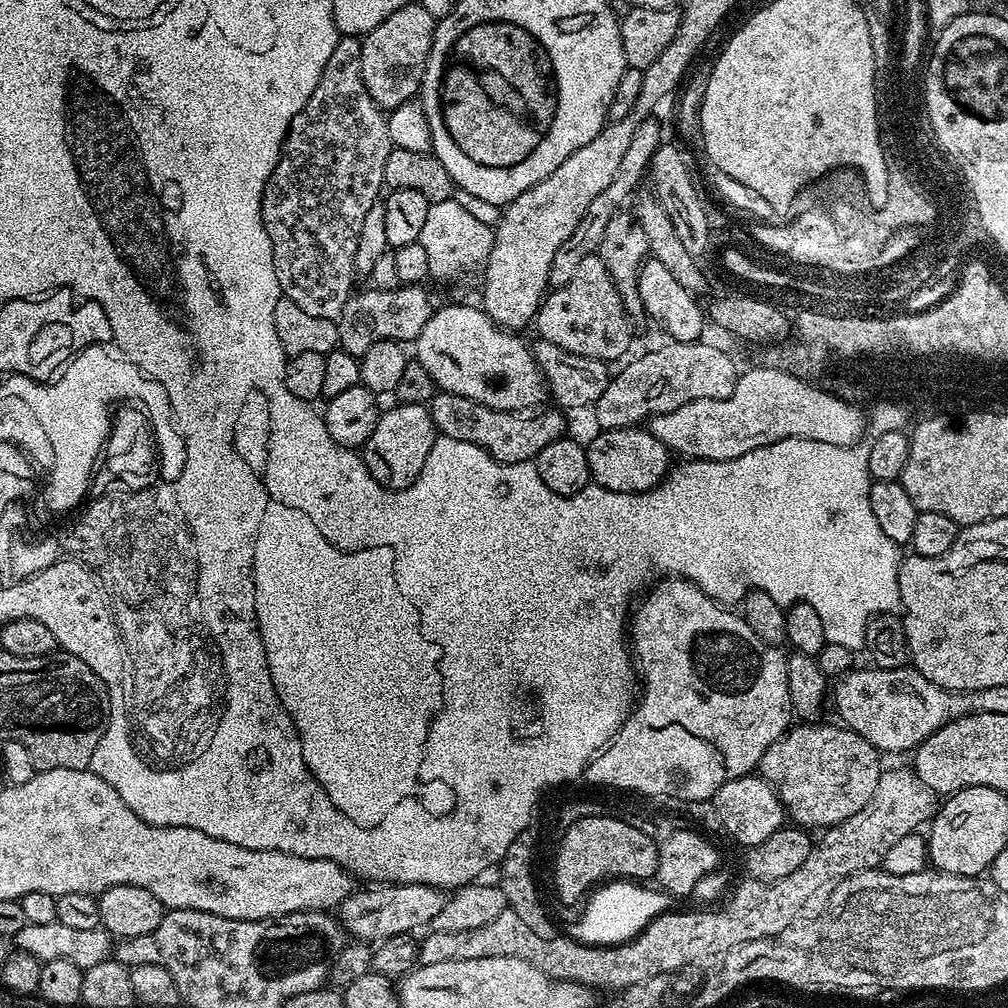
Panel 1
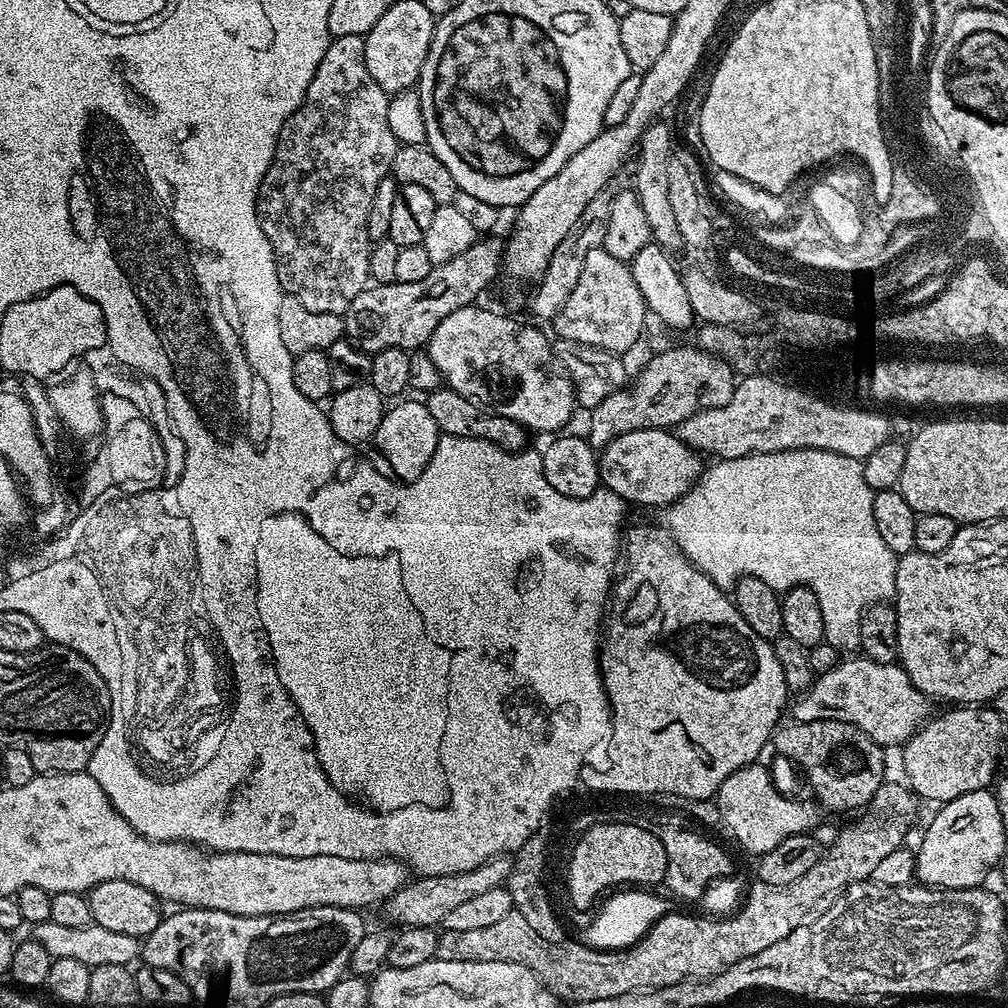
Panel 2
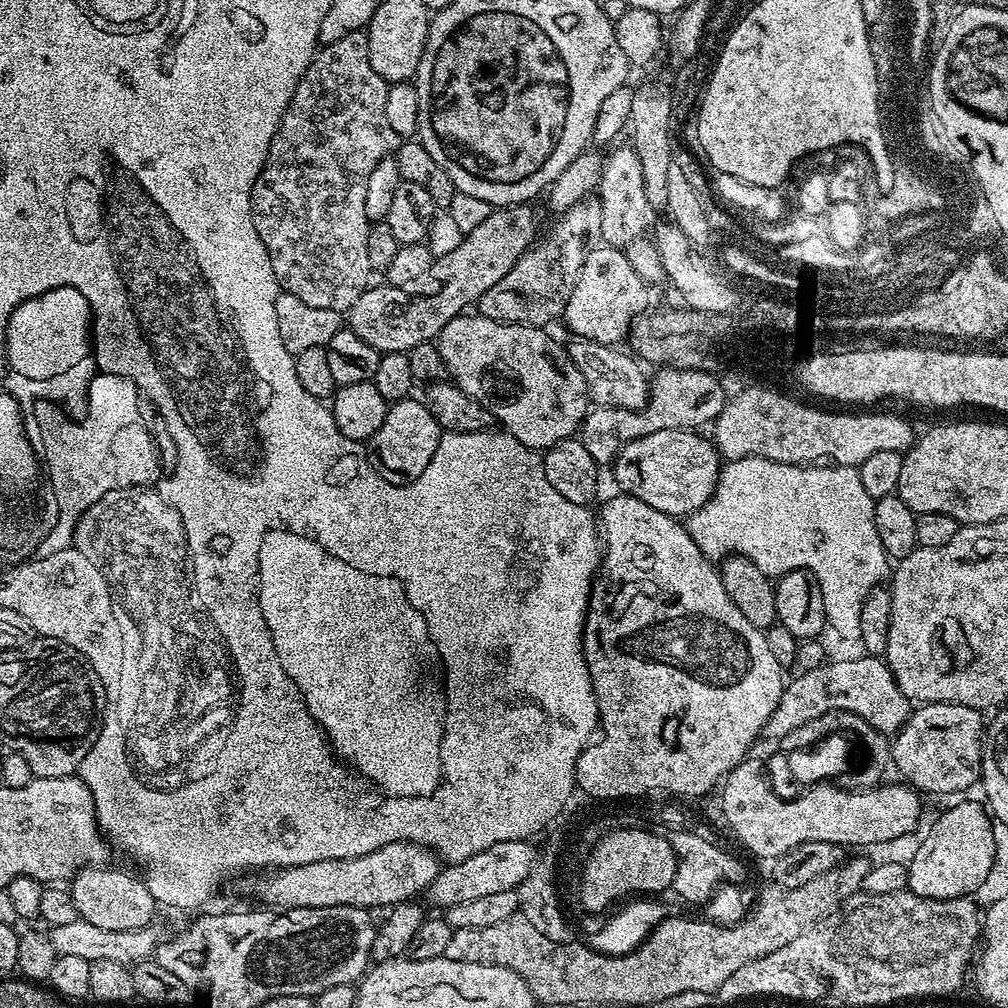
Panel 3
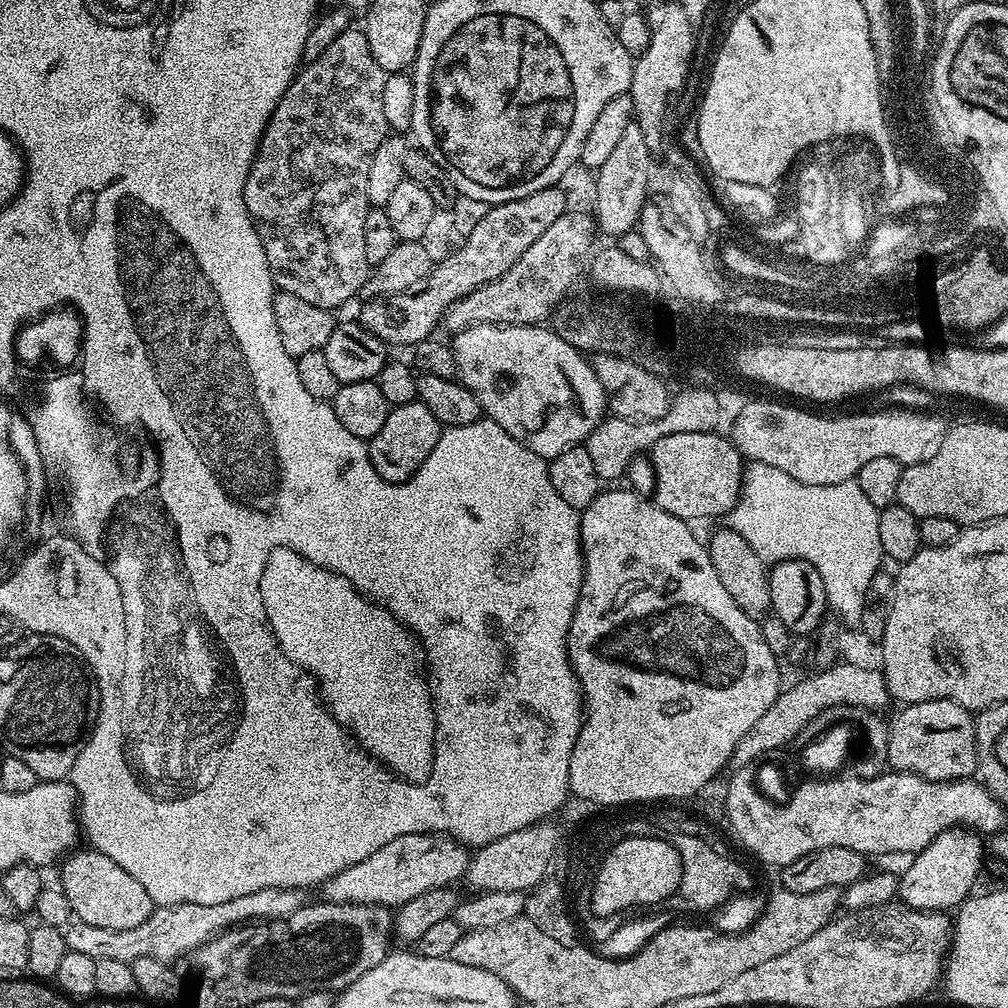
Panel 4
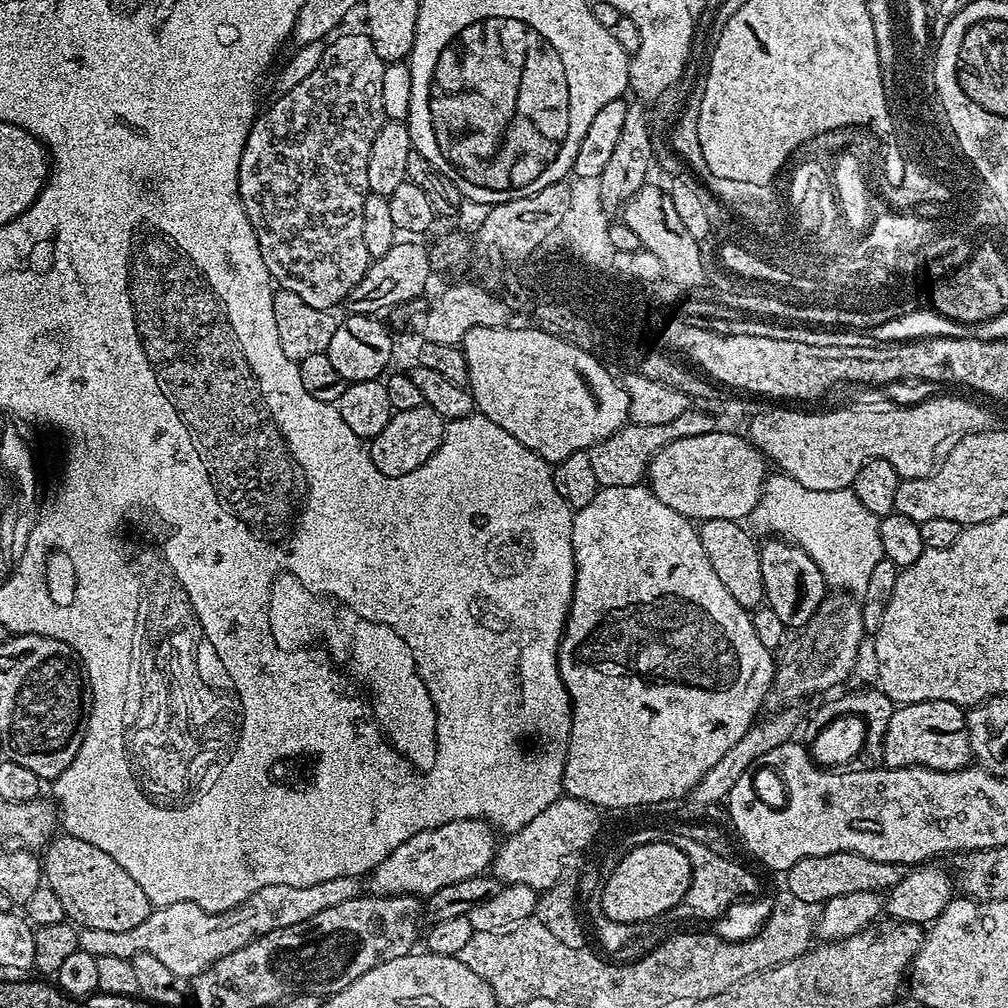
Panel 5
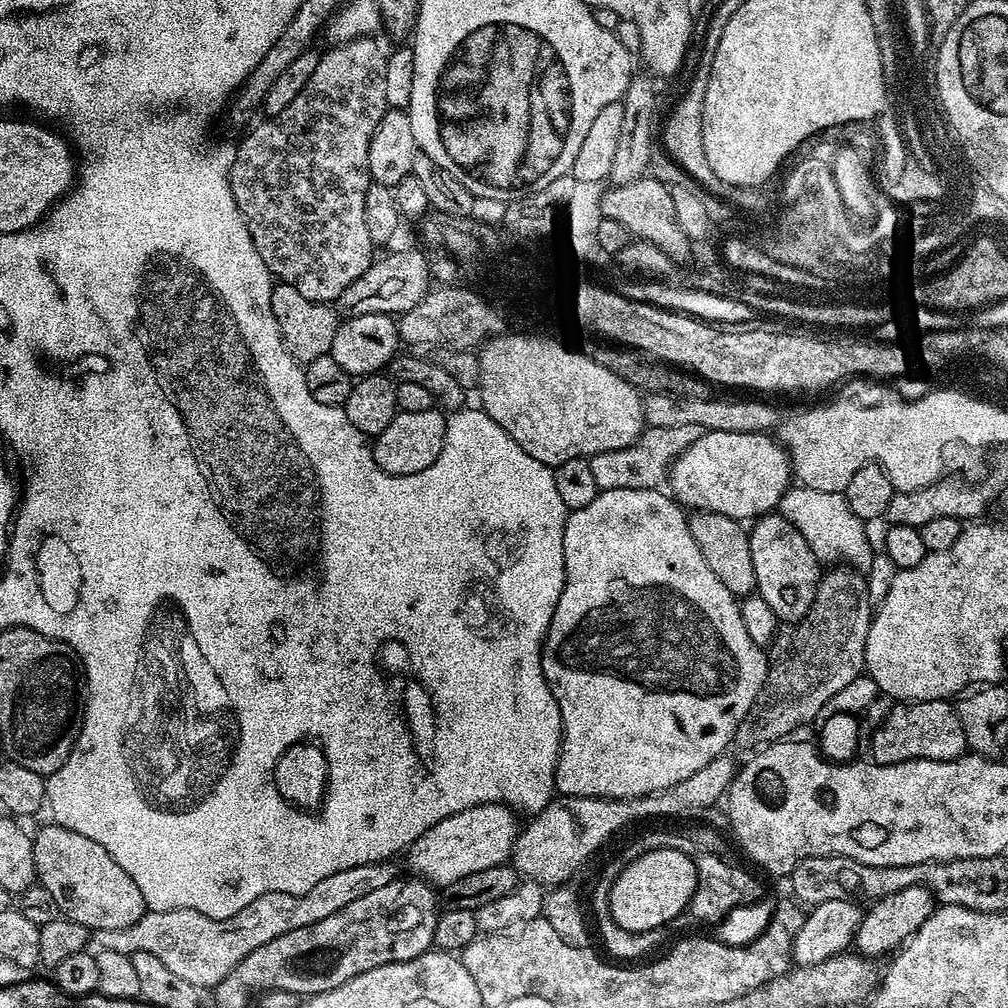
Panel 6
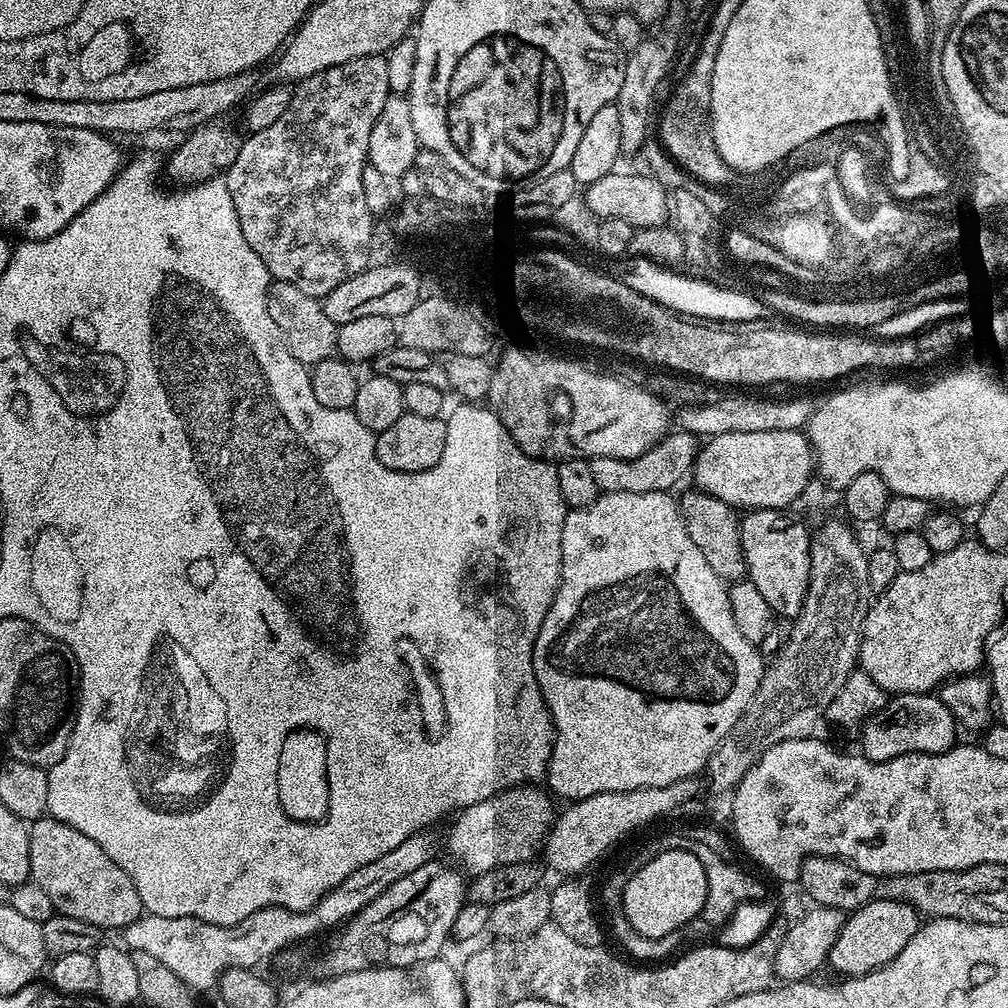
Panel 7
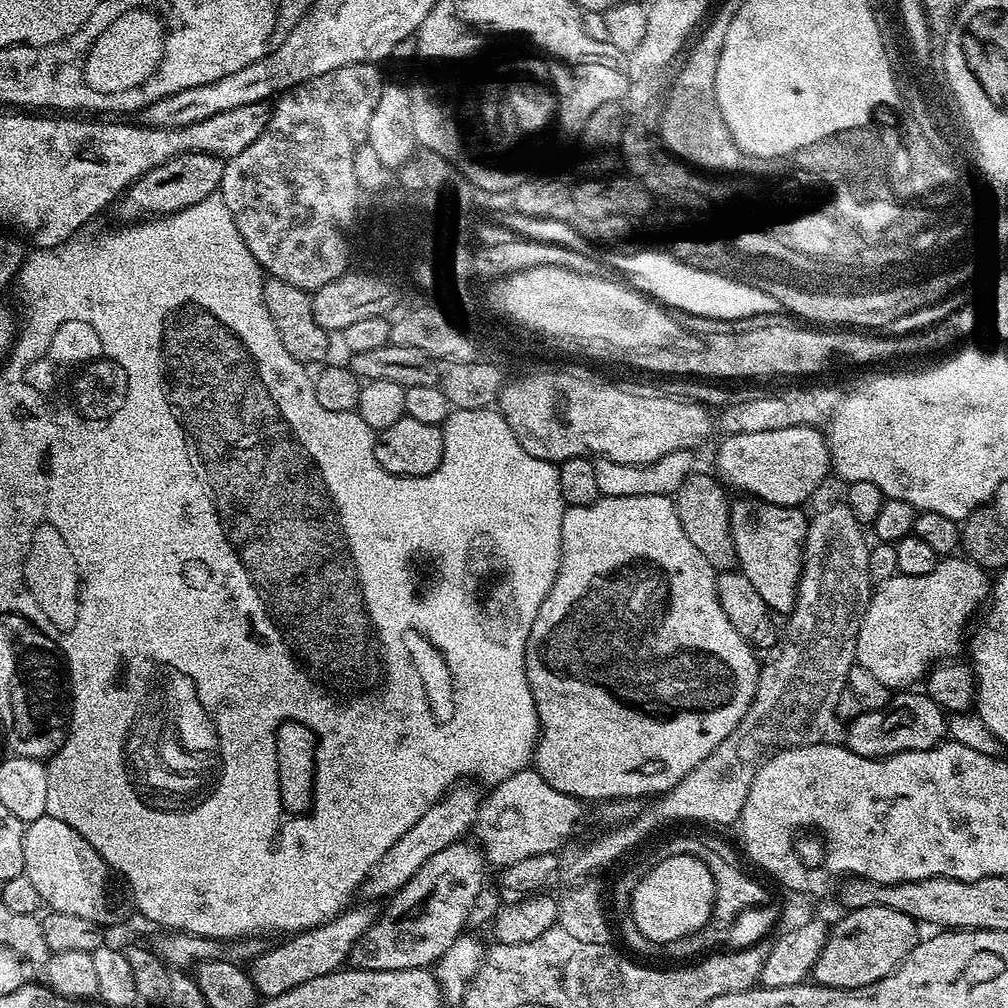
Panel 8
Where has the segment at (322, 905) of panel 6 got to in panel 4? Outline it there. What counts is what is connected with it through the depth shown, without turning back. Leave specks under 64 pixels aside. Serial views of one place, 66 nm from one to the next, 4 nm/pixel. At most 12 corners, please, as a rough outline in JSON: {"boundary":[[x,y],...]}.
{"boundary":[[293,887],[157,907],[134,930],[72,922],[69,951],[176,962],[245,922],[305,907]]}

